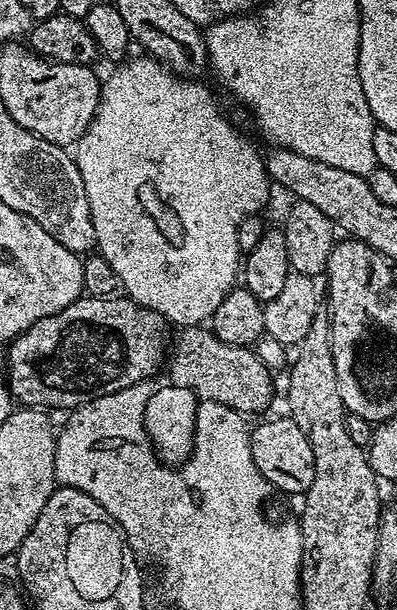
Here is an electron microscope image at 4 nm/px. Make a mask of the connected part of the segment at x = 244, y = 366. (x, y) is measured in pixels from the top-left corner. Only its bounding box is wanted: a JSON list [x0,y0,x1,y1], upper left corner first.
[165,327,275,415]

